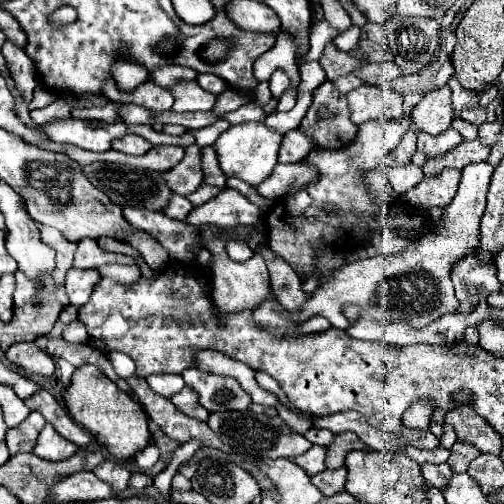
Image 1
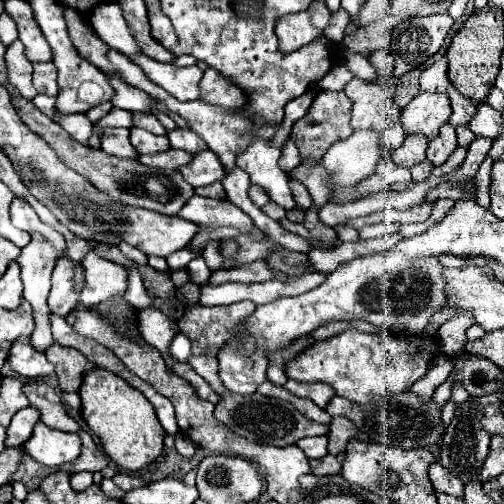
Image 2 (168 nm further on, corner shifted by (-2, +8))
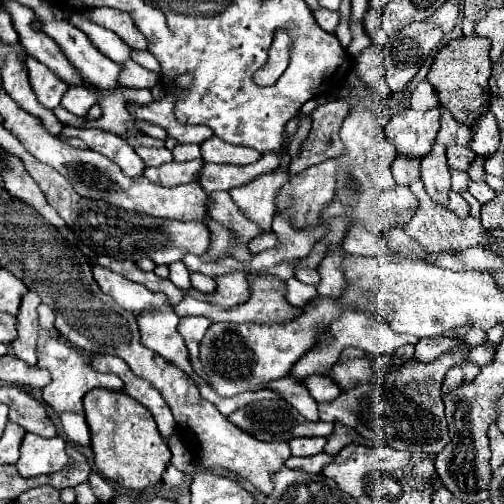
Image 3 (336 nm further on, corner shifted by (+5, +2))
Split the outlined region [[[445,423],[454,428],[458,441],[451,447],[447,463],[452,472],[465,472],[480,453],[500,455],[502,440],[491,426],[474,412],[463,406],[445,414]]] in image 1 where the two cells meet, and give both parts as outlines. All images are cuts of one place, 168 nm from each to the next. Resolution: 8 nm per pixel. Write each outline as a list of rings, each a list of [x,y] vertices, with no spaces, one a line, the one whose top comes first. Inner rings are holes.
[[[471,406],[447,412],[444,418],[445,423],[454,428],[458,441],[462,444],[471,444],[480,453],[500,455],[501,437]]]
[[[460,441],[455,442],[450,450],[451,454],[447,463],[454,473],[467,471],[471,462],[480,456],[477,448],[474,448],[471,444],[462,444]]]

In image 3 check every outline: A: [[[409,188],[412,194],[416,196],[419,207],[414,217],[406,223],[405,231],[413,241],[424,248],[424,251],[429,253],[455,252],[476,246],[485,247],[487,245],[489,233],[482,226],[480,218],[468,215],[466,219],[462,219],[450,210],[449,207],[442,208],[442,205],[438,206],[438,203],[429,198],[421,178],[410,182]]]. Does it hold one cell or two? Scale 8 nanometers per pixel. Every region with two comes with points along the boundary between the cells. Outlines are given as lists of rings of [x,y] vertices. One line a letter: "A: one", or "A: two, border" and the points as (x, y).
A: one

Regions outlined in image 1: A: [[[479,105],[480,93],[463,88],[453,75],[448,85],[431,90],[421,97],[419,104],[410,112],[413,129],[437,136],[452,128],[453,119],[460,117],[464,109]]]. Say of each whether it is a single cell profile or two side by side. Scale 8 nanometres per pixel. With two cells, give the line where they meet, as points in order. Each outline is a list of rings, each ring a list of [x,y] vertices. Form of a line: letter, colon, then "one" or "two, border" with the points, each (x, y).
A: two, border (448, 84), (451, 101), (454, 117)

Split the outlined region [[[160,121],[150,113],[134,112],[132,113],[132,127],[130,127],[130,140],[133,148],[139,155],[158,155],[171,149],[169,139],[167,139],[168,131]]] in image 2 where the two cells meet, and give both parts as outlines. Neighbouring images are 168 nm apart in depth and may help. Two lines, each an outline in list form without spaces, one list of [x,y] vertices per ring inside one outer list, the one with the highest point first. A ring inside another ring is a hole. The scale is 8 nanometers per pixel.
[[[134,112],[132,113],[132,127],[143,128],[143,130],[148,130],[151,134],[155,136],[167,136],[168,131],[160,121],[150,113],[146,112]]]
[[[130,127],[130,140],[139,155],[158,155],[171,149],[167,137],[155,136],[143,128]]]

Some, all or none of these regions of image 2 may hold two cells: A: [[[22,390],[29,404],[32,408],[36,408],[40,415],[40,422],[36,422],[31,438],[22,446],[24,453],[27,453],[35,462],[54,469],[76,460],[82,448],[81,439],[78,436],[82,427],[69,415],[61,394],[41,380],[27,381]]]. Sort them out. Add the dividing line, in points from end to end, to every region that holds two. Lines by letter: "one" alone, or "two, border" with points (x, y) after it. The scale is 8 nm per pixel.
A: two, border (40, 421), (55, 429), (77, 433)

